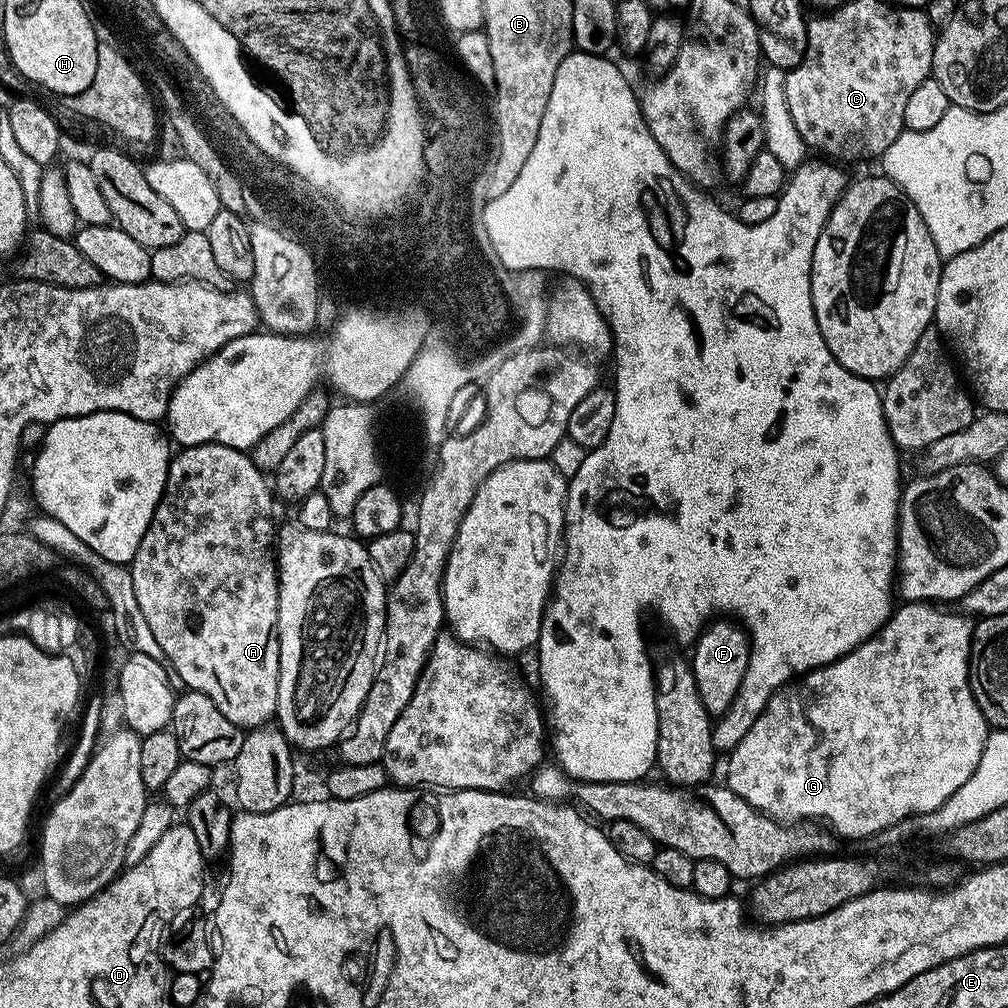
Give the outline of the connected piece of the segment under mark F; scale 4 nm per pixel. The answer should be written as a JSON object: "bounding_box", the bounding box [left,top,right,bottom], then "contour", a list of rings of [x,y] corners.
{"bounding_box":[690,618,751,716],"contour":[[[728,618],[713,619],[696,637],[690,663],[694,670],[694,682],[698,682],[698,694],[702,694],[702,706],[706,706],[709,716],[723,716],[734,698],[739,696],[740,687],[746,678],[751,649],[748,633],[739,623]]]}

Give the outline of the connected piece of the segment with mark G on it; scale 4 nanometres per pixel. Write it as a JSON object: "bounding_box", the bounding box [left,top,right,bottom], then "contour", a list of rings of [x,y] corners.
{"bounding_box":[726,602,990,841],"contour":[[[904,602],[893,611],[892,615],[888,617],[884,627],[871,636],[864,644],[859,644],[854,651],[846,654],[842,658],[838,658],[834,662],[830,662],[826,666],[816,668],[813,672],[805,672],[803,676],[793,679],[791,683],[783,688],[777,688],[768,700],[768,705],[763,708],[761,712],[753,719],[750,730],[742,738],[742,742],[738,742],[738,746],[732,749],[728,760],[728,780],[726,779],[726,787],[729,788],[734,794],[738,794],[738,798],[742,798],[746,802],[750,802],[750,806],[754,806],[759,812],[764,812],[768,816],[772,816],[775,820],[781,821],[785,824],[794,824],[797,822],[820,822],[824,820],[827,827],[831,829],[837,837],[849,836],[852,840],[863,841],[870,836],[877,836],[882,830],[886,830],[890,826],[894,826],[898,822],[902,822],[911,816],[921,816],[927,812],[938,810],[938,806],[942,806],[942,802],[946,802],[946,798],[950,798],[950,794],[954,794],[954,790],[958,790],[958,786],[966,786],[966,778],[970,778],[970,774],[976,772],[978,762],[982,758],[982,750],[988,741],[988,734],[990,725],[986,717],[982,714],[982,710],[978,706],[978,702],[972,693],[972,687],[968,681],[968,659],[970,658],[970,650],[972,649],[972,630],[974,627],[973,621],[969,619],[963,611],[957,612],[943,612],[943,607],[937,606],[932,602]]]}

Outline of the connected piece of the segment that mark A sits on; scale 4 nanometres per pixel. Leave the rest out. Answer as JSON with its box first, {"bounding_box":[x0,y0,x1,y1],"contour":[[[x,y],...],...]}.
{"bounding_box":[130,444,280,730],"contour":[[[199,444],[193,448],[181,447],[180,453],[171,457],[168,465],[168,477],[164,487],[164,497],[154,510],[154,518],[142,538],[142,546],[138,546],[138,554],[134,554],[130,571],[133,578],[134,595],[138,600],[143,617],[150,624],[150,633],[160,648],[160,655],[167,667],[174,673],[175,679],[181,680],[185,689],[206,693],[211,702],[218,706],[230,720],[243,730],[265,727],[272,715],[278,712],[278,678],[280,677],[280,643],[278,642],[278,594],[280,578],[277,564],[278,527],[272,517],[272,500],[274,488],[269,477],[252,461],[247,451],[221,444]]]}

